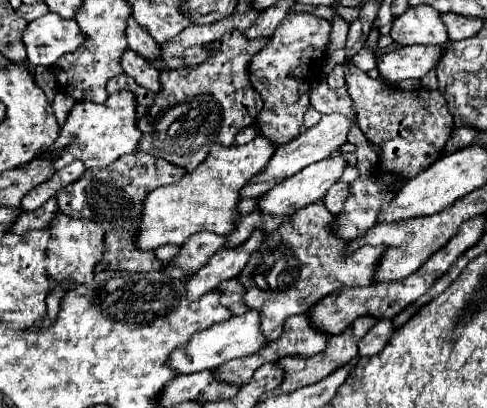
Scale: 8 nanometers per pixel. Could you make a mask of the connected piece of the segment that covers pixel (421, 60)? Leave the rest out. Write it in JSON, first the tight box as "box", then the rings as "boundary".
{"box":[377,47,443,83],"boundary":[[[401,47],[377,57],[379,75],[389,83],[399,83],[403,79],[421,79],[439,61],[443,47]]]}

